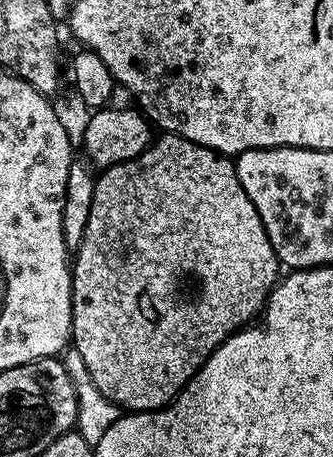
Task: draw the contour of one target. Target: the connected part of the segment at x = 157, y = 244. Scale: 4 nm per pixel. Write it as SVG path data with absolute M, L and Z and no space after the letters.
M166 133L162 138L159 136L140 156L122 161L97 174L92 211L88 211L88 227L84 227L84 239L72 257L72 347L80 351L80 356L88 367L88 375L92 375L92 383L96 383L96 387L100 387L100 391L104 391L104 395L108 395L108 399L112 399L123 410L149 411L163 408L186 388L190 378L230 334L237 333L247 322L261 314L270 292L280 280L278 269L280 270L280 262L268 231L252 199L248 199L248 191L244 191L240 183L235 162L215 149L192 143L176 133Z

